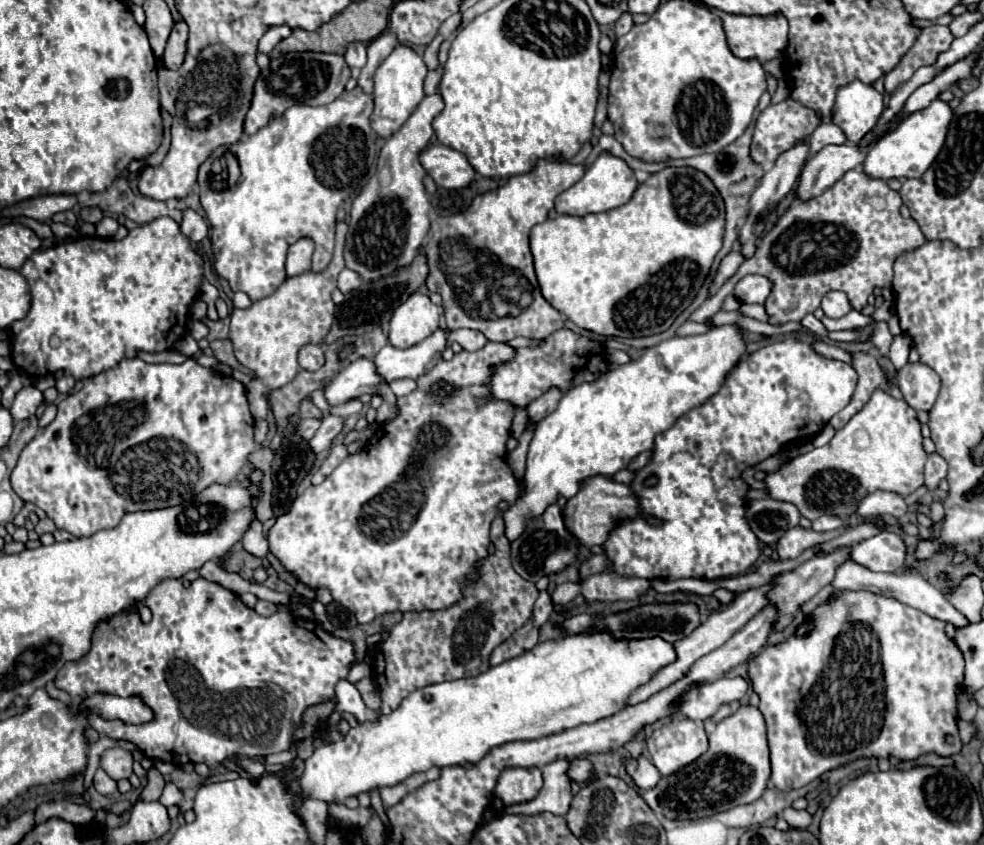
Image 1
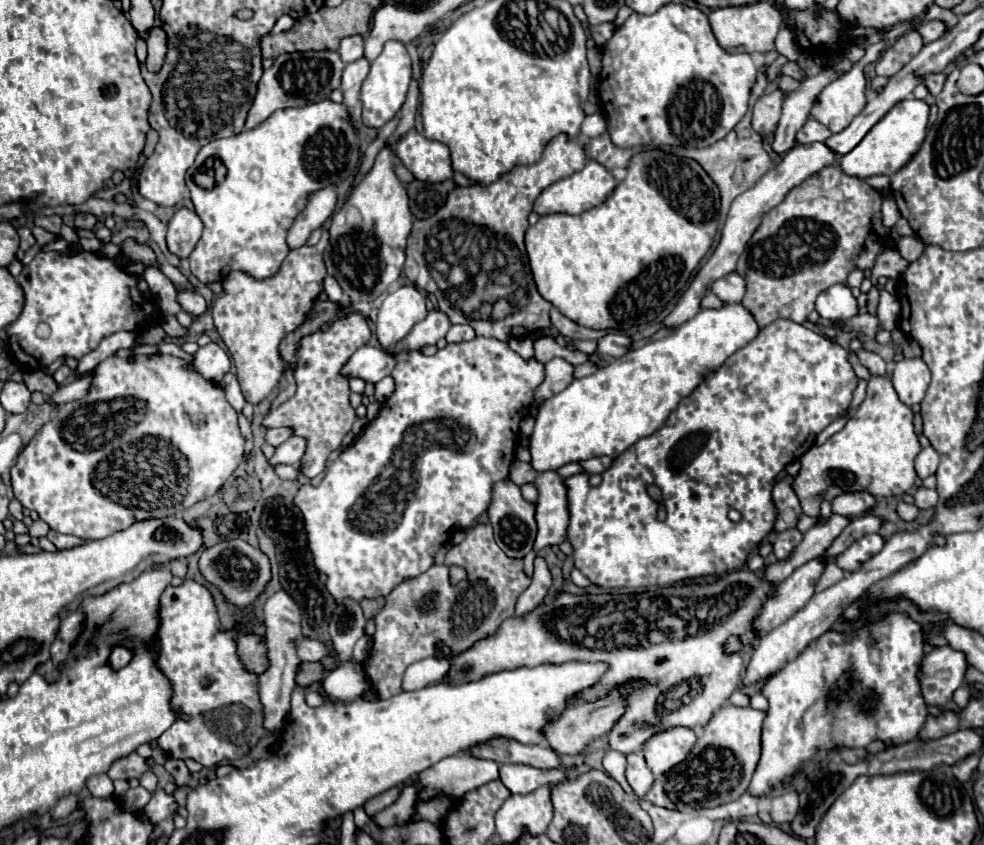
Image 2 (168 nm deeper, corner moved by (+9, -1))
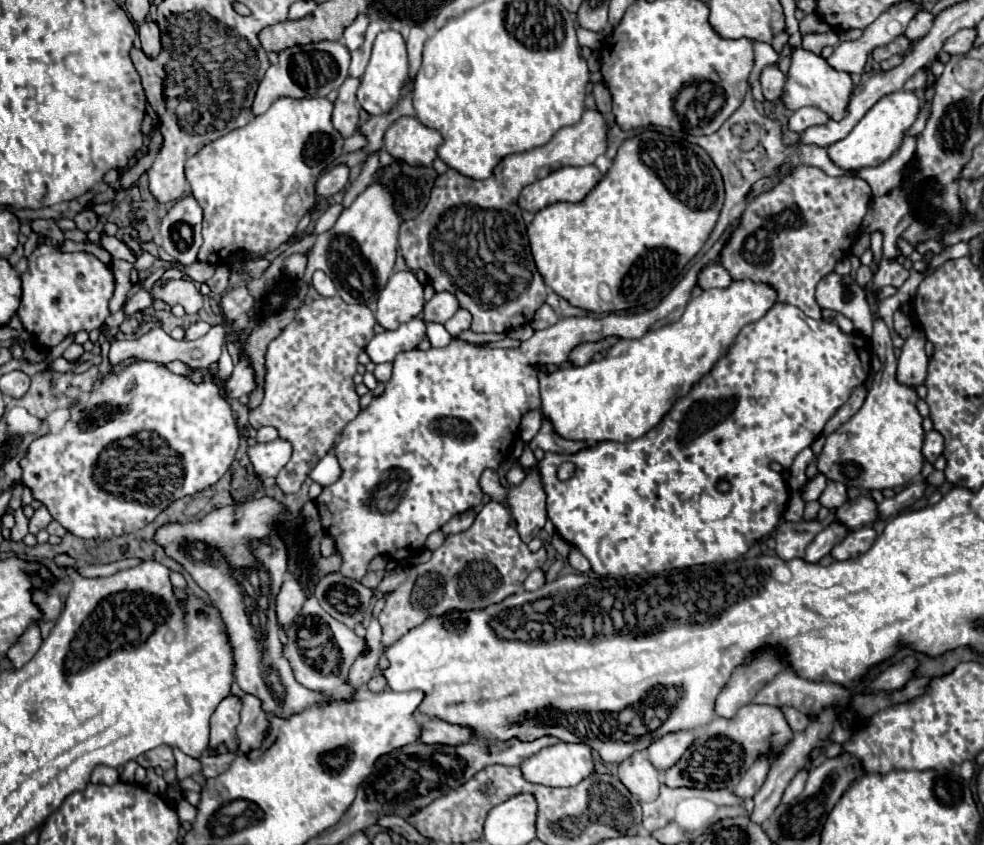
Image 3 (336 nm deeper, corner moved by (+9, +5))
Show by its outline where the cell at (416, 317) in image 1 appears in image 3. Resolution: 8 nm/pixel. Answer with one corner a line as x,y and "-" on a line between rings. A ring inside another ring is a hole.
394,272
378,298
376,320
384,330
396,330
400,324
420,316
424,308
422,284
414,272

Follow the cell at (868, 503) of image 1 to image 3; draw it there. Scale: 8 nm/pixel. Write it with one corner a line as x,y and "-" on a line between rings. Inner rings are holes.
828,482
826,490
820,496
820,504
826,508
840,508
842,504
848,502
848,494
846,494
846,486
842,482

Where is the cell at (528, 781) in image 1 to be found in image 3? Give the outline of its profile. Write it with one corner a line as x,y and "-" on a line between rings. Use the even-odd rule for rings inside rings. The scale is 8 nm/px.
558,742
526,758
520,764
520,772
524,780
532,784
544,784
554,788
576,786
578,782
582,782
582,778
594,772
592,750
586,744

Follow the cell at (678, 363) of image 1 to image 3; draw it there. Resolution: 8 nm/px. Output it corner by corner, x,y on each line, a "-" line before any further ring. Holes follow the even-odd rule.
734,280
728,288
706,290
686,304
686,310
678,322
646,332
638,340
620,340
608,350
606,358
598,362
590,362
578,368
564,366
552,374
540,372
542,416
552,424
554,432
566,440
582,440
590,444
636,440
658,426
674,402
682,398
682,394
686,394
690,386
702,378
702,374
710,372
714,362
730,348
736,334
746,324
760,320
774,302
776,294
770,286
754,284
750,280

